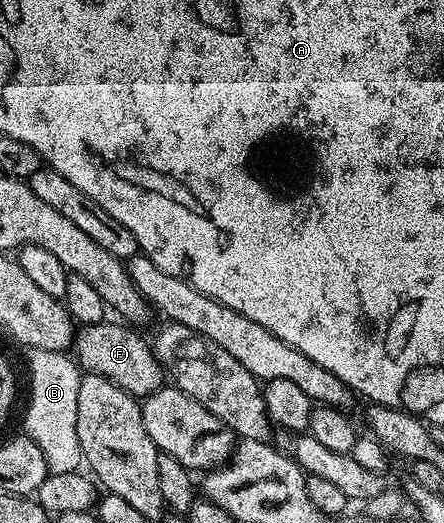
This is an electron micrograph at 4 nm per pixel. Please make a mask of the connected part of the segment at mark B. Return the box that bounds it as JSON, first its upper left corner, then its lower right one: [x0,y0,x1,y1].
[24,350,82,474]

